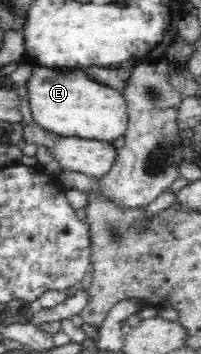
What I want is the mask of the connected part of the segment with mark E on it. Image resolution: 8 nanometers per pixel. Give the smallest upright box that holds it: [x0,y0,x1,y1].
[27,67,127,142]

